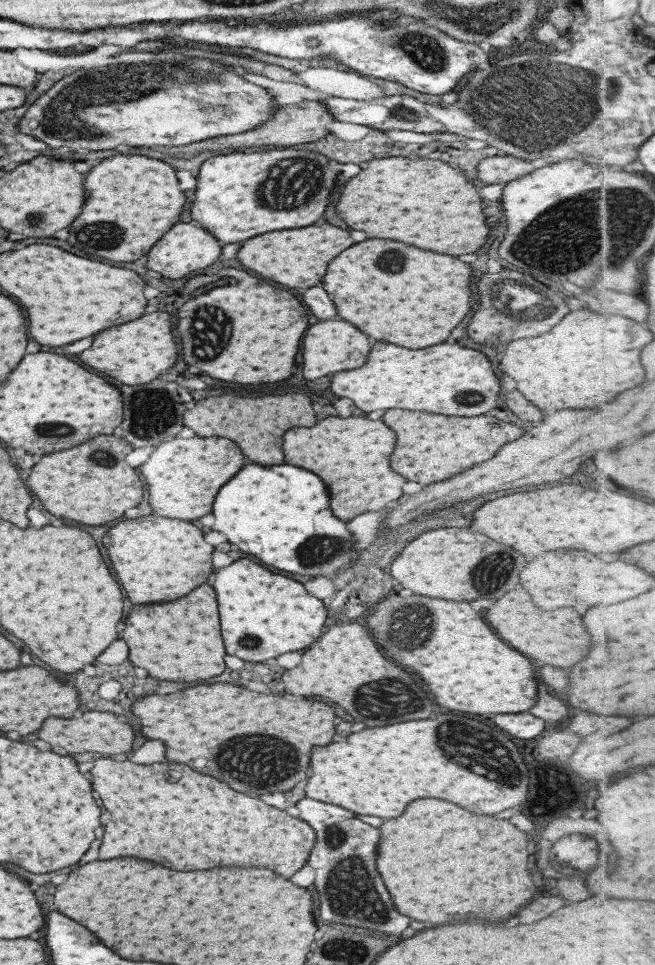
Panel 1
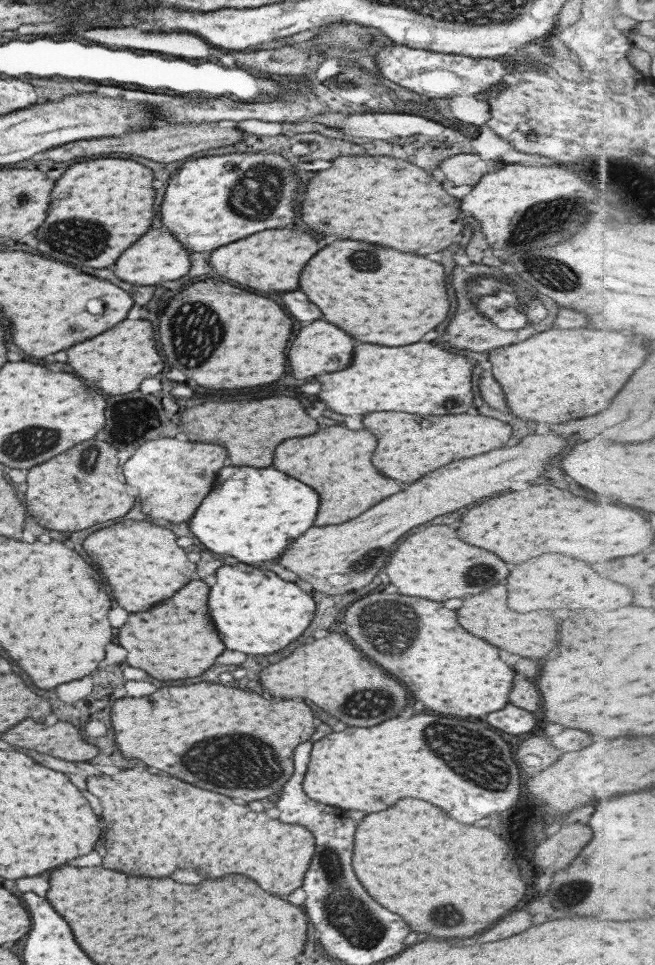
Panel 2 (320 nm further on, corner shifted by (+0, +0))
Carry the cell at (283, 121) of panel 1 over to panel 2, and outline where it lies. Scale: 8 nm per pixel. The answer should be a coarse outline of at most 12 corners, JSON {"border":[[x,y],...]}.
{"border":[[169,124],[44,150],[65,162],[133,154],[175,162],[241,140],[235,124]]}

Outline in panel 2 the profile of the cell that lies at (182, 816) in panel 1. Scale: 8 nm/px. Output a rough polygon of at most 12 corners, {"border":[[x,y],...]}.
{"border":[[137,766],[89,776],[109,870],[301,886],[304,826]]}

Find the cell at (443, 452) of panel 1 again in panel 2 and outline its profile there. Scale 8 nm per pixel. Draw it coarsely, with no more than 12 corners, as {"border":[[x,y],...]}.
{"border":[[469,414],[363,416],[371,464],[409,484],[501,448],[509,424]]}

